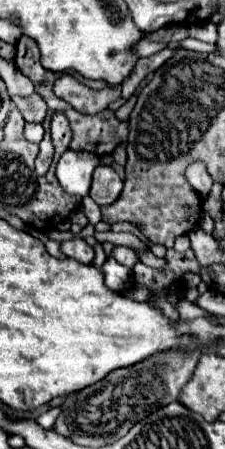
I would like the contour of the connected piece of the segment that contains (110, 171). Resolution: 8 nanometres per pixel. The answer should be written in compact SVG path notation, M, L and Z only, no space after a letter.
M99 165L93 173L93 185L89 197L97 205L109 205L119 197L121 189L123 189L123 181L117 175L117 171L109 165Z

